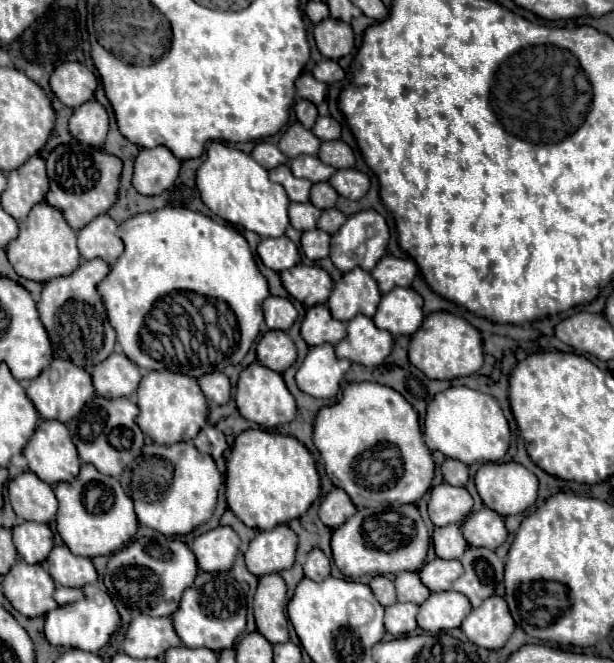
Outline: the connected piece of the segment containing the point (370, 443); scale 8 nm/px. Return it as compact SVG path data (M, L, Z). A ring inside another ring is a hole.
M349 383L337 405L323 407L315 419L313 443L323 459L327 477L349 493L355 507L417 503L431 487L435 463L427 449L415 409L397 391L379 383Z

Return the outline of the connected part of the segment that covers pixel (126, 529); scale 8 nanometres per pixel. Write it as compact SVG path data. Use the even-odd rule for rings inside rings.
M83 463L81 473L73 483L59 483L55 487L55 497L59 501L57 533L71 553L93 559L99 555L111 555L133 541L139 523L133 511L133 501L121 489L119 479L107 477L93 465Z

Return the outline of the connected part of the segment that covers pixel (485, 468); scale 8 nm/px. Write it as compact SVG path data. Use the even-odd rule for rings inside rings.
M513 461L481 465L475 475L475 485L477 485L477 491L479 491L485 507L501 513L503 517L523 513L529 507L533 507L537 501L537 477L531 471L527 471L523 465L513 463Z

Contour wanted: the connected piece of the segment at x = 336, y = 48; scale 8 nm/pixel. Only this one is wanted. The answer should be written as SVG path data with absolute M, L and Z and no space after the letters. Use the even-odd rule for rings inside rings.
M331 17L317 23L313 35L315 35L315 43L321 55L327 59L335 59L335 61L345 57L355 45L351 25L345 21L331 19Z

